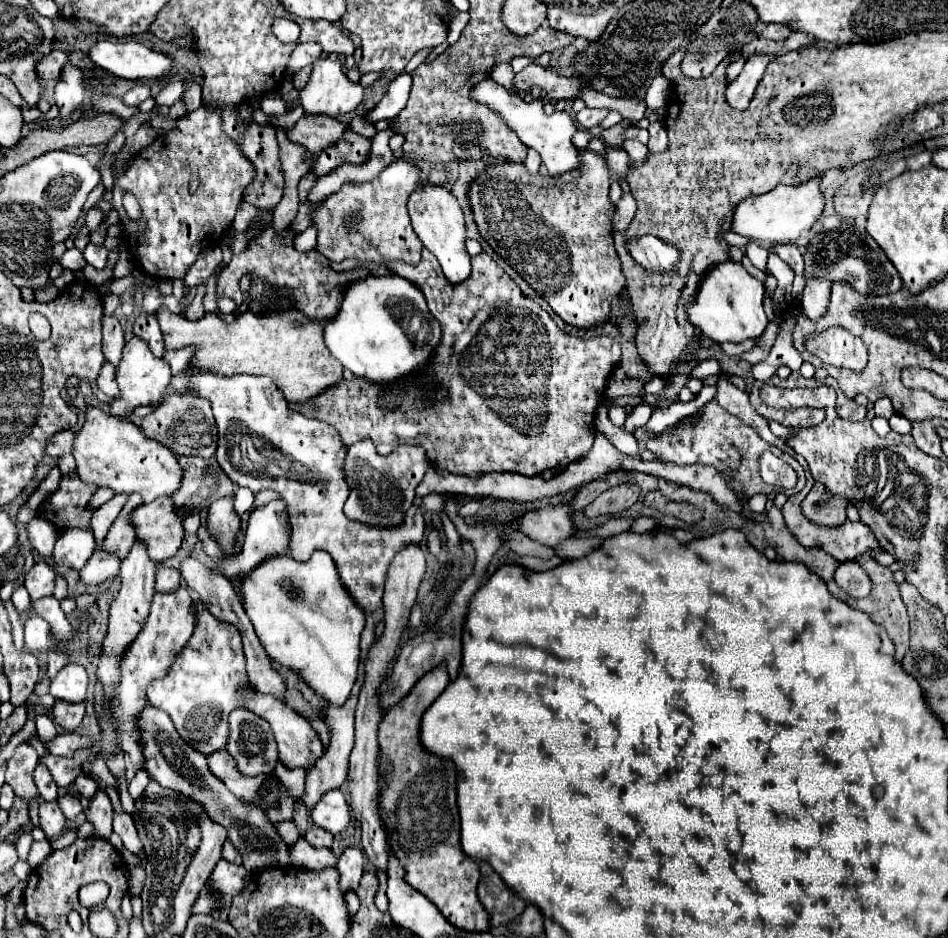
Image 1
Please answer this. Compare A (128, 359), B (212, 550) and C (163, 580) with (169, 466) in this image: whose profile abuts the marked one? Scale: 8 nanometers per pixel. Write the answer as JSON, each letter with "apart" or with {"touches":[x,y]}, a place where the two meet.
{"A":{"touches":[114,415]},"B":"apart","C":"apart"}

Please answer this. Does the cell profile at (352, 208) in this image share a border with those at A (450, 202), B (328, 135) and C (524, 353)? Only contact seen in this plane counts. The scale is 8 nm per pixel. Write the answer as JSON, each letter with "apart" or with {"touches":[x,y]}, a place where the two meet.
{"A":{"touches":[409,213]},"B":"apart","C":{"touches":[407,263]}}

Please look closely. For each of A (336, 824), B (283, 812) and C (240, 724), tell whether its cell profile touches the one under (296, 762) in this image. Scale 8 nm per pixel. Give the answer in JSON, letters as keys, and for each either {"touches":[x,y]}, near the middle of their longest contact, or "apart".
{"A":"apart","B":"apart","C":{"touches":[269,726]}}

